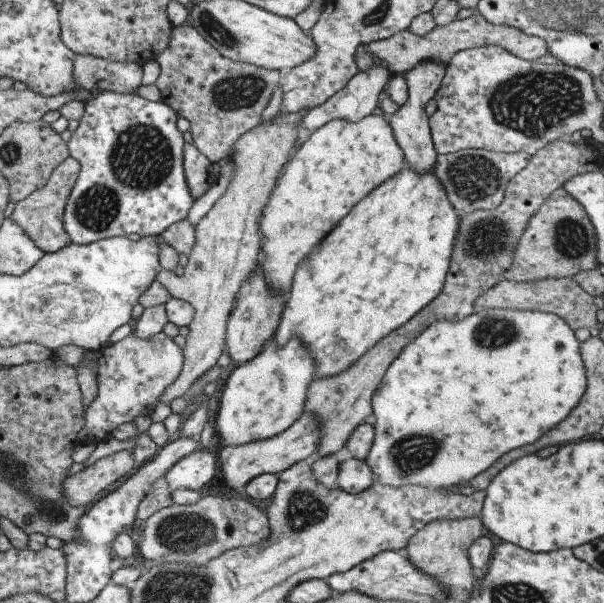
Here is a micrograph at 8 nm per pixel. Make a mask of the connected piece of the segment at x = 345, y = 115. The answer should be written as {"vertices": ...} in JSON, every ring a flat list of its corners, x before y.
{"vertices":[[374,58,373,62,365,71,357,70,356,74,344,85,344,88,341,88,335,95,330,96,320,106,314,107,304,114,297,124,297,126,300,126,300,131,309,133,332,119,356,122,363,116,370,114,379,103,378,94,380,94,391,76,384,64,374,60]]}

